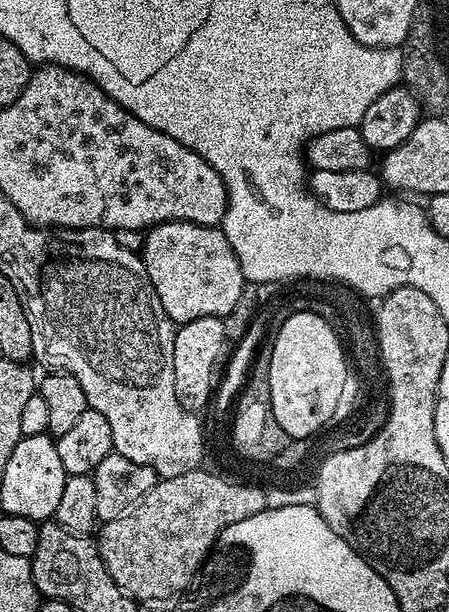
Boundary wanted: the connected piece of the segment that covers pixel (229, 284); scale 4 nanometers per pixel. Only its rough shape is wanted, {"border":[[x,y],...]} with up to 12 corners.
{"border":[[155,224],[140,255],[175,325],[229,317],[240,262],[218,226]]}

